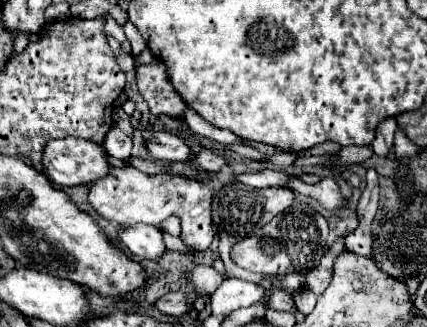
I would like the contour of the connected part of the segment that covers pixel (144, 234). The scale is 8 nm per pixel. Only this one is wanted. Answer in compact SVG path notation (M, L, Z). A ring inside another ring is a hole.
M133 226L133 230L119 230L119 238L139 258L157 260L167 252L161 230L155 226Z

